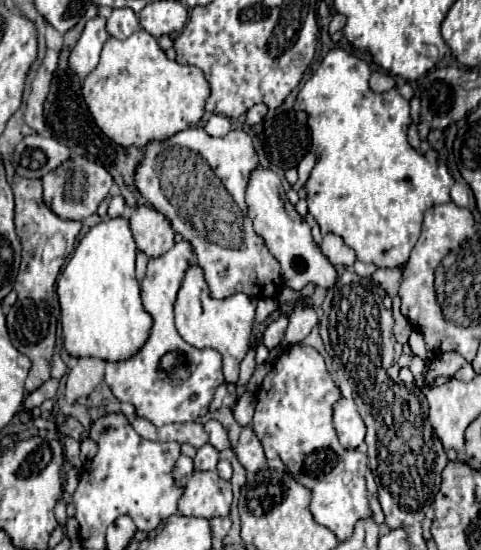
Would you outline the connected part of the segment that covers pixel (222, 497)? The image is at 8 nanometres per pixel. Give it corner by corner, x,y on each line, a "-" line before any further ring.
194,470
184,486
178,510
184,516
198,516
212,520
216,516
228,516
232,504
232,486
222,480
218,472

